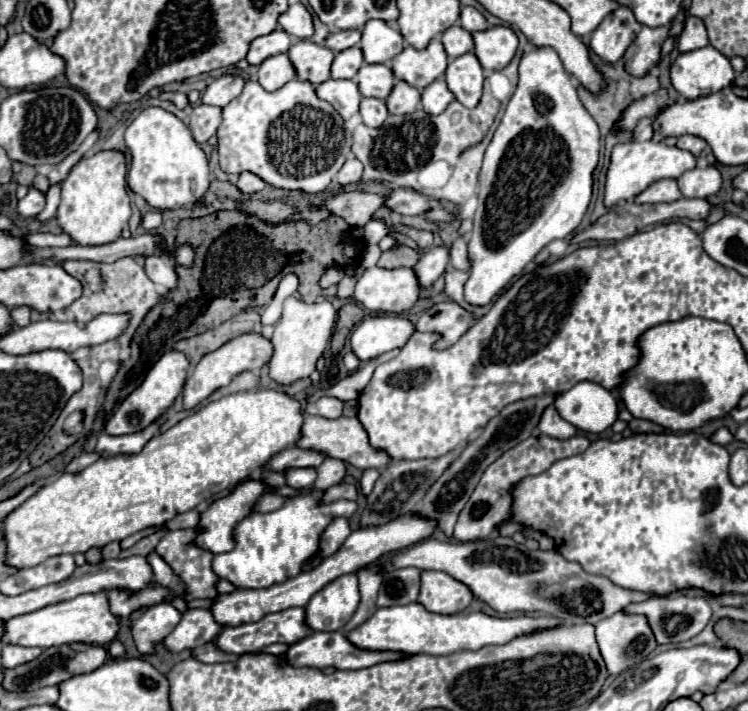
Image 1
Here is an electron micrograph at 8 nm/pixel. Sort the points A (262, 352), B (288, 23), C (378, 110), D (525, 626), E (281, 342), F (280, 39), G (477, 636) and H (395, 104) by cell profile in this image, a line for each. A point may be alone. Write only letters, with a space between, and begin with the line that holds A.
A
B
C
D G
E
F
H

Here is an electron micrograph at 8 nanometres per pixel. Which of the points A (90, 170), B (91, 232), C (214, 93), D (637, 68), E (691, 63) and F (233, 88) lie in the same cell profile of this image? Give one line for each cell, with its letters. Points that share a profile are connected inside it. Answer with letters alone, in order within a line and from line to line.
A B
C F
D
E

